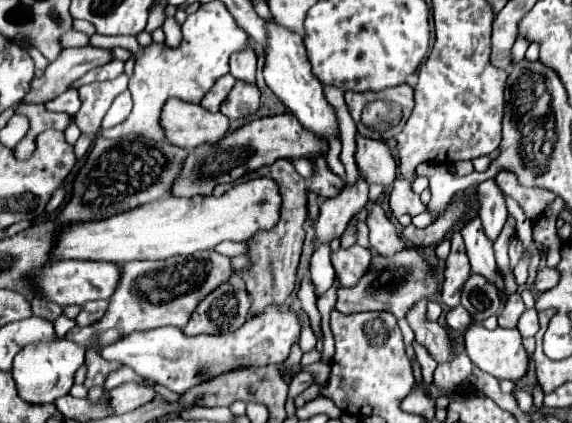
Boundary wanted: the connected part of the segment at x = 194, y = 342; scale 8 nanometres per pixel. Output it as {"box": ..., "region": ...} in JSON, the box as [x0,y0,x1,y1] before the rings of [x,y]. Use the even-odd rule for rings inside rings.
{"box":[103,306,301,394],"region":[[[267,306],[261,314],[249,316],[247,322],[229,334],[199,334],[187,336],[179,328],[163,326],[147,332],[135,332],[111,346],[103,348],[105,360],[119,360],[133,368],[139,376],[159,382],[169,390],[183,394],[185,390],[207,382],[209,378],[233,372],[239,368],[261,368],[267,364],[283,364],[293,342],[299,342],[301,318],[291,306]]]}

